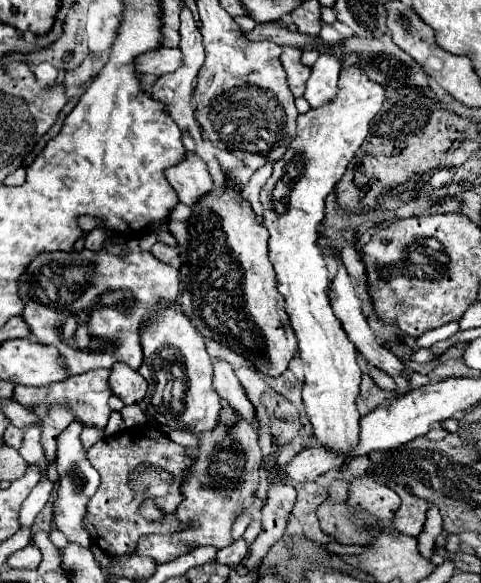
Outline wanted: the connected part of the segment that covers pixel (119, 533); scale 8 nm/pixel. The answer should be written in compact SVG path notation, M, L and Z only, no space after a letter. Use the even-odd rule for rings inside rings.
M143 425L143 427L133 427L133 429L125 429L119 435L113 437L105 437L101 441L97 441L93 447L87 449L89 461L93 463L93 467L101 473L101 485L97 489L97 495L89 501L89 533L93 535L93 543L111 555L125 555L125 553L135 553L137 549L137 541L143 535L151 535L151 533L177 533L183 529L189 529L189 523L177 521L173 515L167 515L161 521L145 521L139 515L139 507L145 499L155 499L155 503L159 507L163 507L167 513L173 513L177 509L177 505L183 501L181 495L181 485L183 485L183 477L185 473L193 467L193 457L177 443L173 443L165 433L157 431L151 425Z

